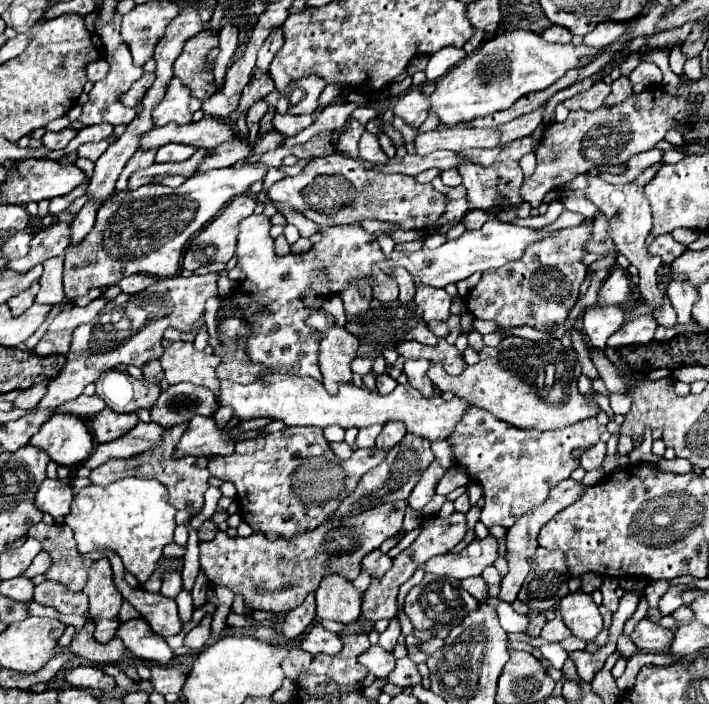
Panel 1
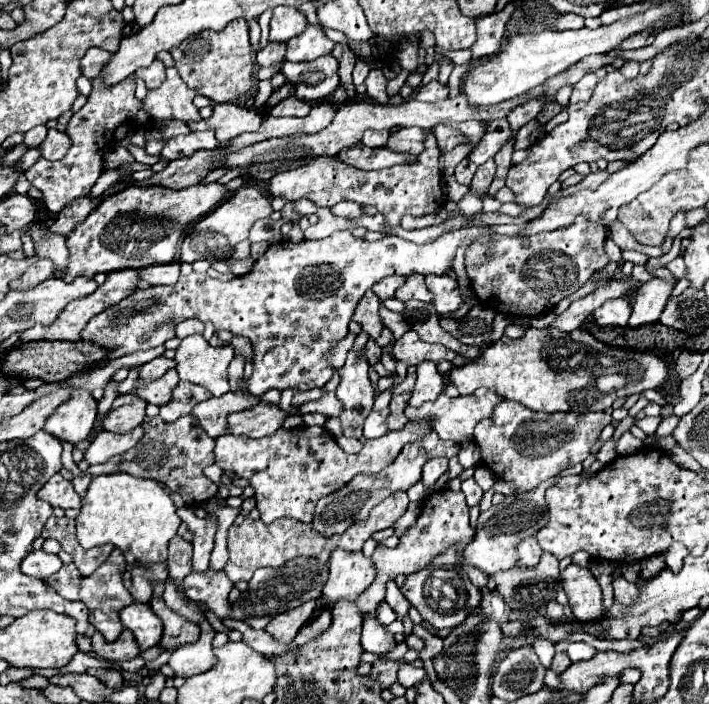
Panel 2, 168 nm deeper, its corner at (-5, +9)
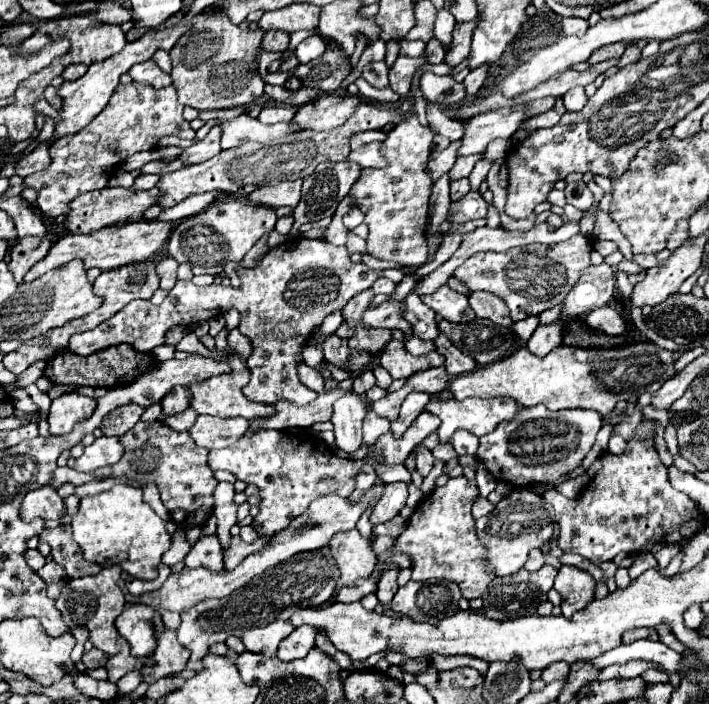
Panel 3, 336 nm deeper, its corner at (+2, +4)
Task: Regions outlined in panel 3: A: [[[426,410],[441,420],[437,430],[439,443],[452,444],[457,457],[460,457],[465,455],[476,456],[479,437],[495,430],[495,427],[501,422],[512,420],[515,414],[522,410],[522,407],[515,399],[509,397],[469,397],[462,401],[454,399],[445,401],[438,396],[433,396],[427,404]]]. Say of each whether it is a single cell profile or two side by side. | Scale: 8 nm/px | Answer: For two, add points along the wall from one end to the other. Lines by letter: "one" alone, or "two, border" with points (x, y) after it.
A: two, border (478, 437), (466, 429), (457, 429), (451, 435), (450, 442)

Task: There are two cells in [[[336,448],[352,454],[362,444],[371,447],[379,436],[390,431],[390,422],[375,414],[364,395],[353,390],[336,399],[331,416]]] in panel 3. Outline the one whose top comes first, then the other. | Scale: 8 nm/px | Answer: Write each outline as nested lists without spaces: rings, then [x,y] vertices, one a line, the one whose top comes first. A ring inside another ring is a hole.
[[[353,390],[346,391],[345,395],[336,399],[333,405],[331,422],[335,433],[336,448],[352,454],[362,445],[362,422],[369,404],[364,395]]]
[[[369,408],[362,422],[362,444],[371,447],[373,443],[378,441],[379,436],[382,436],[388,431],[390,431],[389,420],[378,416],[378,414],[375,414]]]

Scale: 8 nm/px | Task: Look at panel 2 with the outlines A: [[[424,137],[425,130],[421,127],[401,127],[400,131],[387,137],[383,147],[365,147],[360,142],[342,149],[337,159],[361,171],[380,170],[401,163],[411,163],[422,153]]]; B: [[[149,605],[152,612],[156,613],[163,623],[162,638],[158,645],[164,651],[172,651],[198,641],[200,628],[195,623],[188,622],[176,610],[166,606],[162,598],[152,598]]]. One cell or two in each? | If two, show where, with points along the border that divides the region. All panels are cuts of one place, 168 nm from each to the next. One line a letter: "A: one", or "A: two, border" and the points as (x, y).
A: two, border (383, 147), (391, 151), (405, 152), (408, 155), (416, 156)
B: one

